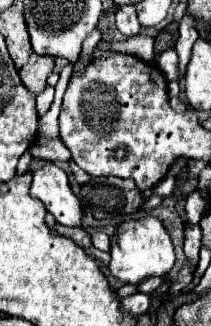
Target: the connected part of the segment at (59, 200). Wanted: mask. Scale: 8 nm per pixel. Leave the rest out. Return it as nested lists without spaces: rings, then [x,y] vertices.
[[[32,159],[32,165],[38,169],[34,171],[30,195],[38,197],[60,225],[80,227],[82,201],[72,193],[68,175],[56,163],[46,165],[42,159]]]

